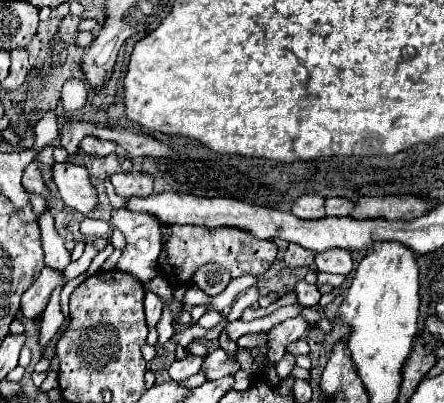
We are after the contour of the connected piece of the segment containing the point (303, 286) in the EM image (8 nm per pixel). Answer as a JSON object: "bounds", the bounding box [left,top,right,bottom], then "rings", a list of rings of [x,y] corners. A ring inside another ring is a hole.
{"bounds":[295,281,321,307],"rings":[[[299,281],[297,287],[295,287],[295,291],[297,291],[297,301],[299,301],[301,305],[307,305],[307,307],[317,305],[319,299],[321,299],[321,293],[319,293],[317,285],[309,285],[309,283],[305,283],[305,281]]]}

